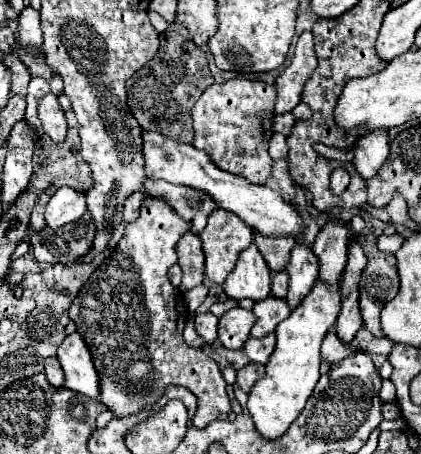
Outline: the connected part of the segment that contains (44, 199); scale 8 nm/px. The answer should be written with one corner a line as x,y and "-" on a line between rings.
41,194
39,198
41,198
41,202
35,204
35,210
33,210
33,214
31,214
31,222
29,222
31,230
43,230
43,228
45,228
45,218
43,218
43,216
45,216
45,206
47,206
47,202
49,202
51,196

